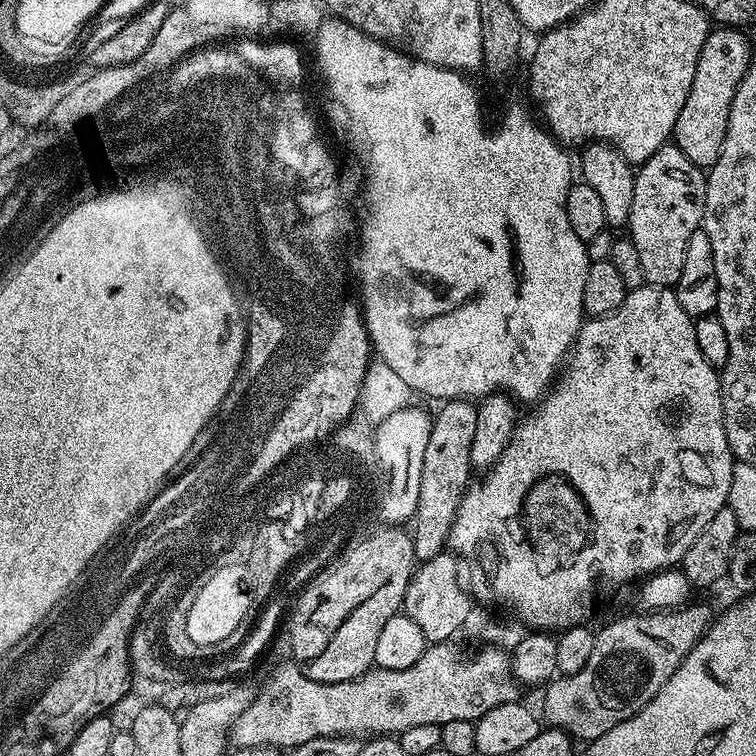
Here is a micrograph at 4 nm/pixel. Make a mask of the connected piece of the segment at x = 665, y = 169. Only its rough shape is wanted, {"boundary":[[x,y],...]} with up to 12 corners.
{"boundary":[[665,146],[639,165],[626,232],[672,288],[704,223],[706,172]]}

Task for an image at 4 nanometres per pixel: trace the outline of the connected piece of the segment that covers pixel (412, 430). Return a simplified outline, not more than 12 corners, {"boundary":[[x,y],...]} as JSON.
{"boundary":[[409,406],[377,428],[388,526],[411,521],[432,416]]}

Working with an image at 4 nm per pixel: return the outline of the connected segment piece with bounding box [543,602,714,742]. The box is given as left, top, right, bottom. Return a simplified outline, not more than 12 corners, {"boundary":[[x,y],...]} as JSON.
{"boundary":[[704,604],[620,616],[544,716],[591,742],[635,716],[712,625]]}

